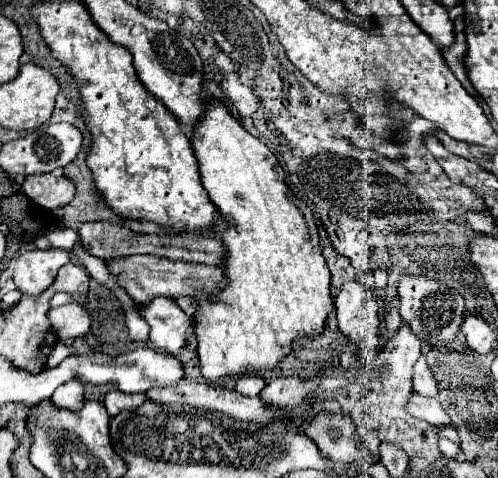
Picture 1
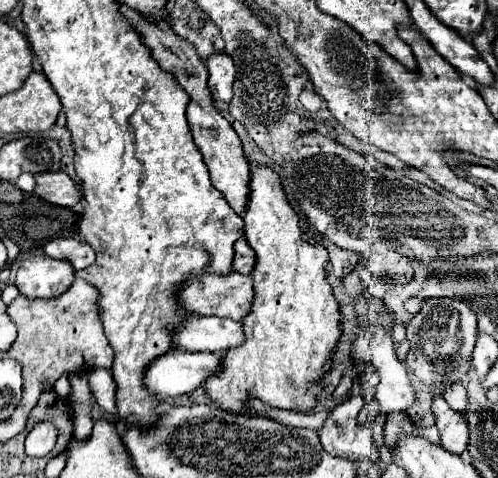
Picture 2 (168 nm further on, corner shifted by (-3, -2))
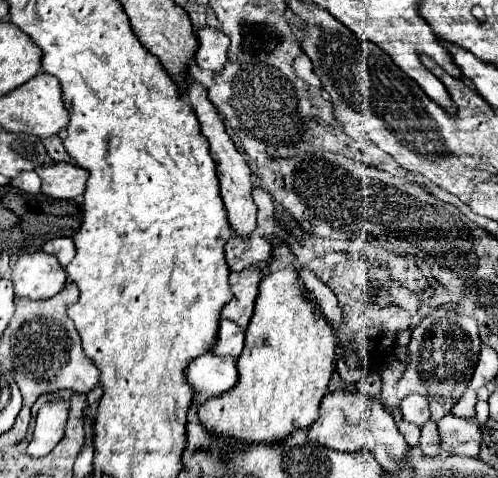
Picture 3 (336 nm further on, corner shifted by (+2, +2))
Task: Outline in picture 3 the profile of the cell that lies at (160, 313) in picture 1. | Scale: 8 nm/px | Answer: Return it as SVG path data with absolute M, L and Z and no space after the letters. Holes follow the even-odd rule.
M221 320L219 322L219 336L217 336L217 344L213 346L213 352L239 358L239 354L243 350L243 340L245 340L245 334L241 332L241 328L235 322Z

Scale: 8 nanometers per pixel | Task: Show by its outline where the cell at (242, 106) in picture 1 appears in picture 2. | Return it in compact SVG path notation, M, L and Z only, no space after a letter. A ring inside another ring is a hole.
M214 54L206 60L210 78L208 78L208 88L212 92L214 100L222 100L226 104L232 102L234 90L232 90L232 80L236 74L234 62L226 54Z

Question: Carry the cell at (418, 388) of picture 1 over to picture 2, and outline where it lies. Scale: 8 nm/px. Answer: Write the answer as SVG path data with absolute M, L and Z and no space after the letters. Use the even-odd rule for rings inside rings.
M452 382L443 398L452 410L456 410L456 412L466 410L466 390L464 390L464 386L460 382Z

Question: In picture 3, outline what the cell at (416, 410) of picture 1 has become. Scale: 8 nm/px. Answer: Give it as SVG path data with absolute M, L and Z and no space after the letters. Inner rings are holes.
M453 414L441 418L439 432L443 438L443 450L467 456L467 458L479 458L481 454L481 430L475 420L463 420Z

